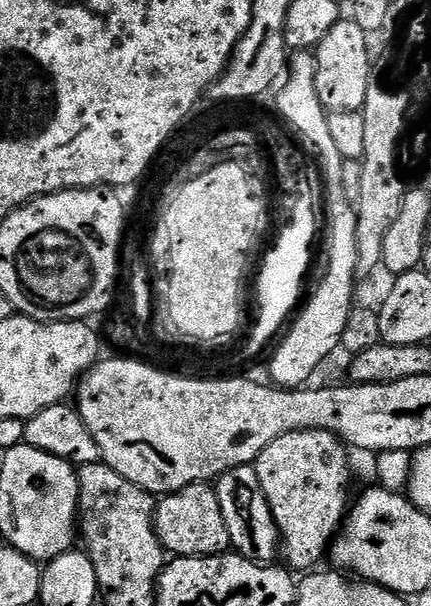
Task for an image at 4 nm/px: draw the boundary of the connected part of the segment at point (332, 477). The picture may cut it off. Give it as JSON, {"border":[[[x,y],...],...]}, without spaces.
{"border":[[[305,429],[301,433],[284,433],[282,437],[276,437],[264,451],[257,456],[255,468],[257,478],[259,479],[259,487],[263,487],[263,495],[267,495],[267,503],[271,507],[271,515],[275,519],[275,523],[279,527],[279,535],[281,536],[281,547],[283,550],[283,561],[290,570],[313,571],[318,568],[317,565],[321,560],[326,560],[327,554],[330,552],[333,538],[337,535],[339,528],[347,516],[347,501],[345,505],[345,496],[349,493],[349,457],[347,454],[347,446],[341,438],[336,437],[334,433],[328,433],[322,429]]]}

